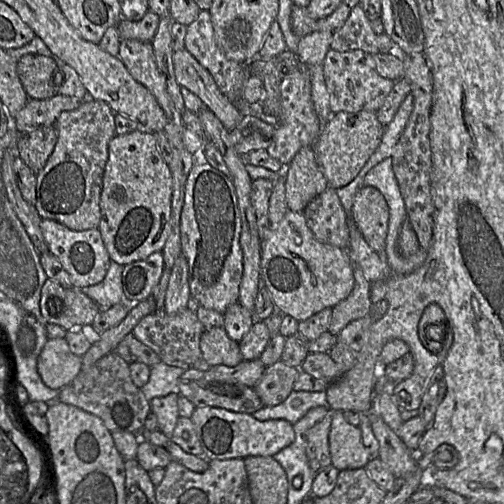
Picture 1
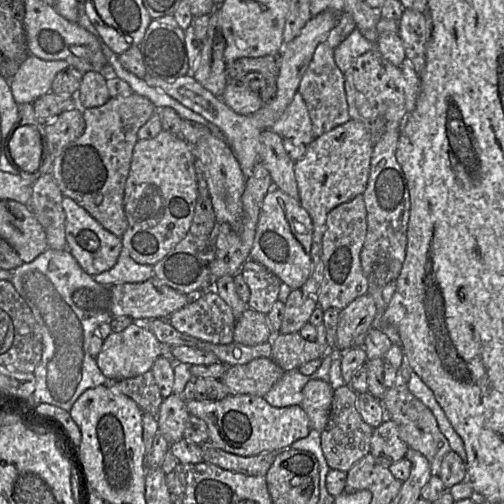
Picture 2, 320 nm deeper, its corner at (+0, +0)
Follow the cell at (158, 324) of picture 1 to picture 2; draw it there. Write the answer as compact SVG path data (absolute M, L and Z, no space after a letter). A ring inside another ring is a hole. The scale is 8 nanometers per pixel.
M209 289L195 295L190 303L172 313L167 320L179 332L188 334L204 342L230 344L234 341L233 335L237 320L231 307L214 289Z

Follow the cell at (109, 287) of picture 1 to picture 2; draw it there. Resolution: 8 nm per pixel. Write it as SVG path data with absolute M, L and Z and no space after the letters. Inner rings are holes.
M122 248L116 264L111 269L93 276L93 278L103 286L110 286L113 284L145 282L153 275L152 265L138 264L131 258L129 252Z

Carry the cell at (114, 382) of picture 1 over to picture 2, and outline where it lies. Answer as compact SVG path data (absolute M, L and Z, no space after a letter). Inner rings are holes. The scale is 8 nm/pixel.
M150 370L132 378L110 381L107 386L112 392L134 400L143 413L157 418L163 397Z

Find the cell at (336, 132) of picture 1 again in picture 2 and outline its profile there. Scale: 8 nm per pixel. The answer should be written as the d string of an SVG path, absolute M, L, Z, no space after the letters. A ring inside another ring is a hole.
M350 118L307 145L304 156L295 162L299 202L311 216L314 229L311 249L312 272L300 288L304 295L316 298L322 284L324 271L322 241L327 215L338 205L364 193L370 172L373 146L374 142L364 125Z

